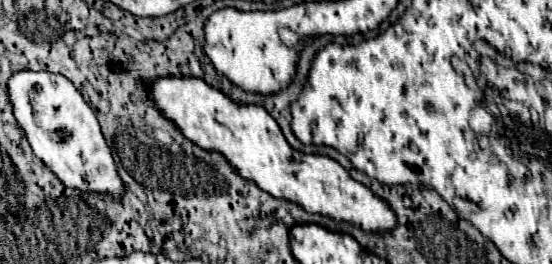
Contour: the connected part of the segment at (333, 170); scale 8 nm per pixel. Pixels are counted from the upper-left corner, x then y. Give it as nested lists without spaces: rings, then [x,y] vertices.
[[[196,77],[156,79],[150,87],[150,97],[156,101],[158,109],[180,127],[184,137],[202,149],[222,153],[242,177],[254,181],[272,197],[288,199],[308,213],[320,213],[336,221],[360,225],[370,233],[388,233],[396,227],[396,213],[382,197],[374,195],[364,183],[352,179],[338,161],[326,155],[308,155],[292,149],[278,123],[264,107],[238,105],[220,89]]]

